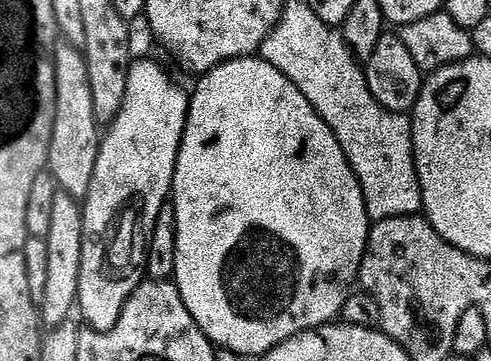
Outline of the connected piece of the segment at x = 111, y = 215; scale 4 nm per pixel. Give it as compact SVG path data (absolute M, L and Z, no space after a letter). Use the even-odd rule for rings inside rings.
M138 59L134 64L133 63L134 60L125 68L126 84L124 85L124 93L122 94L122 104L118 112L114 114L114 118L110 120L108 126L105 128L104 134L101 136L98 151L93 161L94 172L90 175L90 187L86 190L85 200L80 207L82 216L82 273L83 276L86 277L78 281L78 302L76 307L79 312L82 310L82 315L86 318L85 326L96 331L110 331L111 328L114 327L128 297L138 288L138 271L140 275L140 272L146 265L148 229L153 228L154 222L158 220L158 214L167 206L168 200L171 198L174 185L174 166L176 165L176 157L178 156L182 133L186 128L186 118L190 112L190 100L187 92L182 92L181 89L162 72L158 64L153 63L150 59Z

